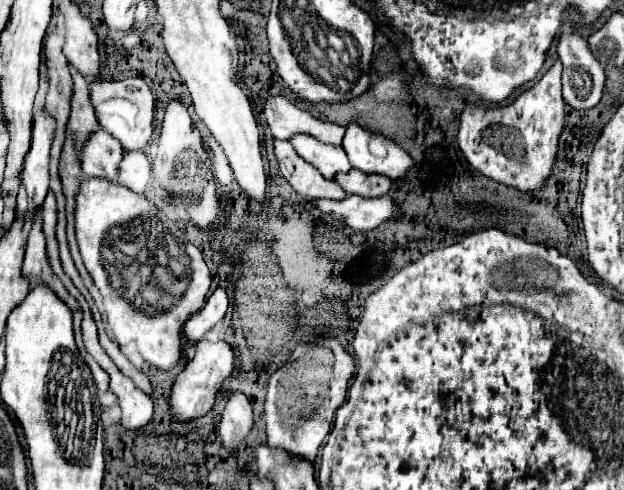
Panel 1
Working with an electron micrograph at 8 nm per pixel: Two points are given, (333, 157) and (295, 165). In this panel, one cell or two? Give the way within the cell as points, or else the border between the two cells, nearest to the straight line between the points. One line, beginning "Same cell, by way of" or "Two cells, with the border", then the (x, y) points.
Two cells, with the border (289, 141), (297, 151), (297, 154), (309, 164), (315, 166), (324, 179), (335, 181)

